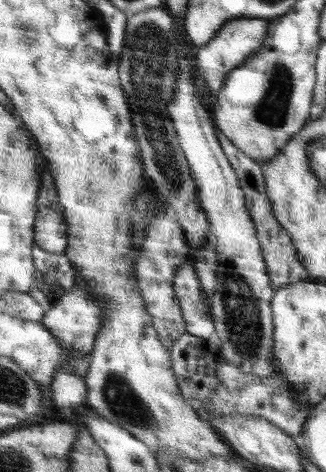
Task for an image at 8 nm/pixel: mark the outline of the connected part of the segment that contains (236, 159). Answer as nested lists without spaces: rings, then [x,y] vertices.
[[[218,131],[218,137],[221,137],[222,148],[226,156],[229,157],[230,163],[233,164],[241,189],[244,191],[247,210],[254,221],[256,237],[262,245],[262,257],[266,261],[266,271],[268,271],[268,277],[270,277],[270,285],[274,290],[278,290],[289,284],[298,284],[310,280],[309,272],[301,262],[301,254],[293,244],[292,237],[286,232],[285,228],[282,228],[277,217],[274,216],[273,203],[268,192],[266,192],[265,175],[261,165],[252,157],[246,156],[233,141],[226,136],[222,136],[220,131]]]

